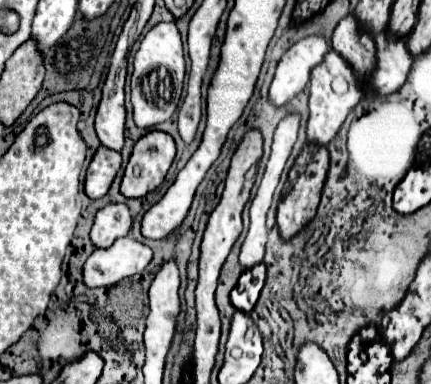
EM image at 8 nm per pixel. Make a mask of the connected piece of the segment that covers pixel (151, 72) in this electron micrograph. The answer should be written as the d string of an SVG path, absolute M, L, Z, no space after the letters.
M158 23L152 27L134 57L134 71L130 79L130 97L134 107L134 123L136 127L148 129L172 117L178 107L182 83L184 83L186 61L182 53L182 39L174 23Z

